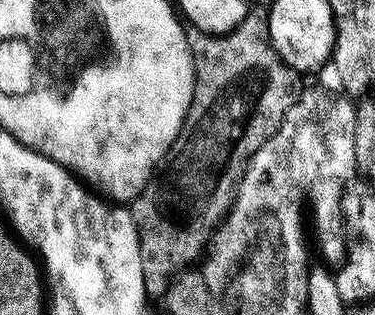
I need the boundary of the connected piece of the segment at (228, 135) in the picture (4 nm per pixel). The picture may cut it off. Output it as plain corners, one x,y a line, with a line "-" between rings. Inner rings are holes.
255,16
251,17
251,21
243,21
231,33
216,35
203,33
191,27
186,30
186,35
191,48
191,58
195,64
195,86
191,106
186,119
183,120
177,139
171,145
171,150
167,152
146,187
129,205
131,217
135,220
135,226
139,232
145,291
151,299
166,298
169,279
184,272
188,267
194,266
191,264
195,260
198,262
204,256
213,234
222,225
224,217
235,201
235,193
243,179
243,172
251,162
251,156
279,130
289,107
293,107
293,103
299,98
301,92
300,74
290,69
279,58
275,48
269,44
267,21
259,21
259,17
-
235,75
249,81
249,89
255,89
255,79
257,83
261,83
261,91
265,91
265,83
267,83
267,91
259,103
259,109
255,111
255,115
251,115
251,121
247,119
249,115
241,115
241,113
253,113
253,111
237,111
233,107
229,113
235,113
235,115
213,115
213,105
207,103
209,99
203,99
203,97
213,97
213,81
217,81
219,85
221,81
227,81
231,77
235,79

